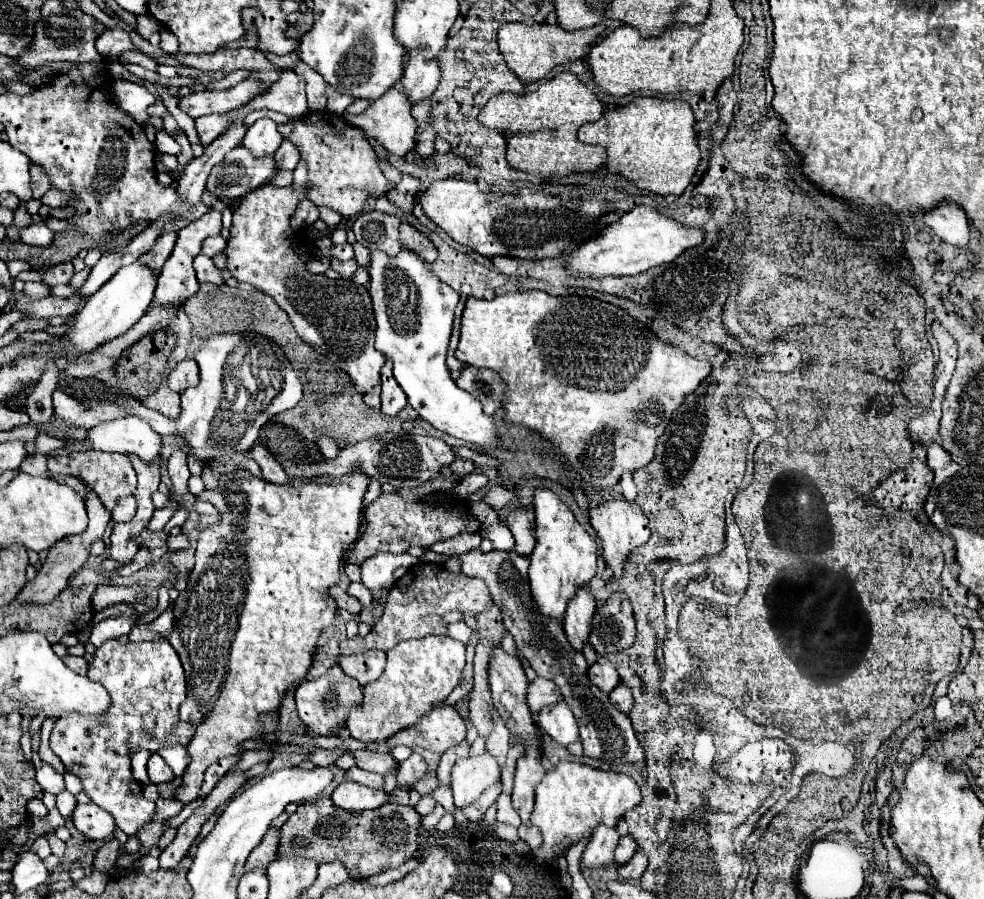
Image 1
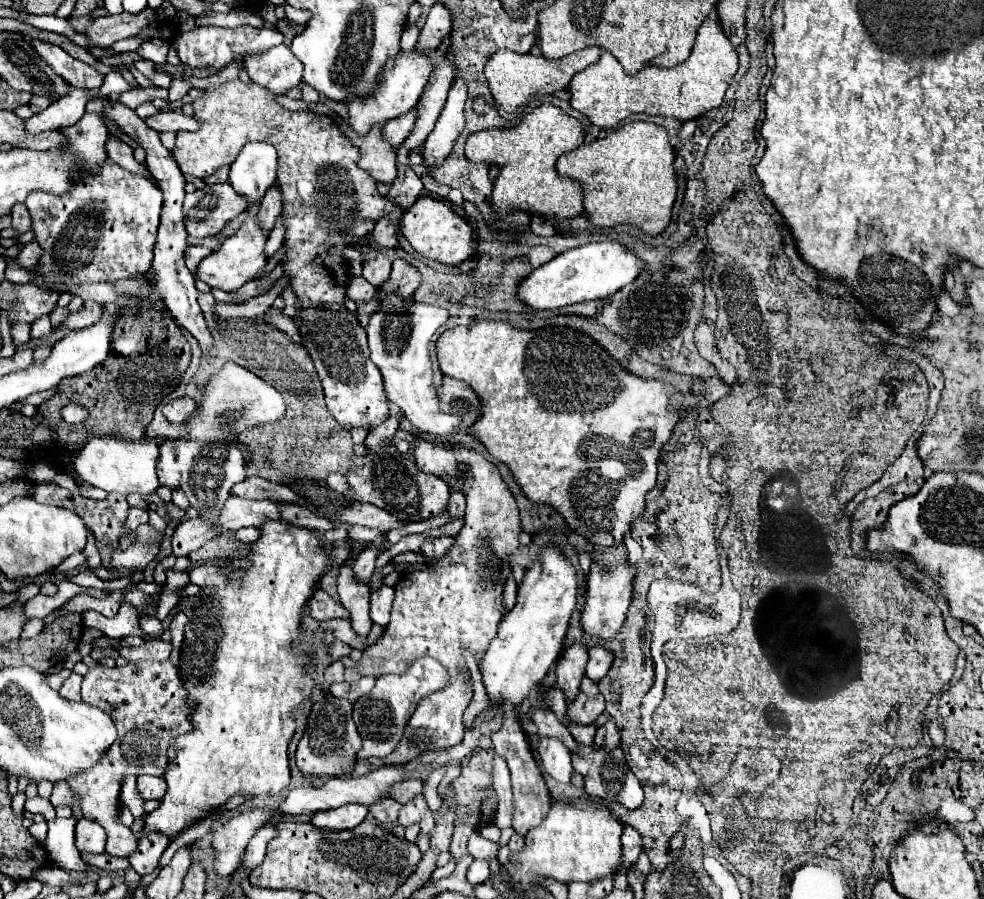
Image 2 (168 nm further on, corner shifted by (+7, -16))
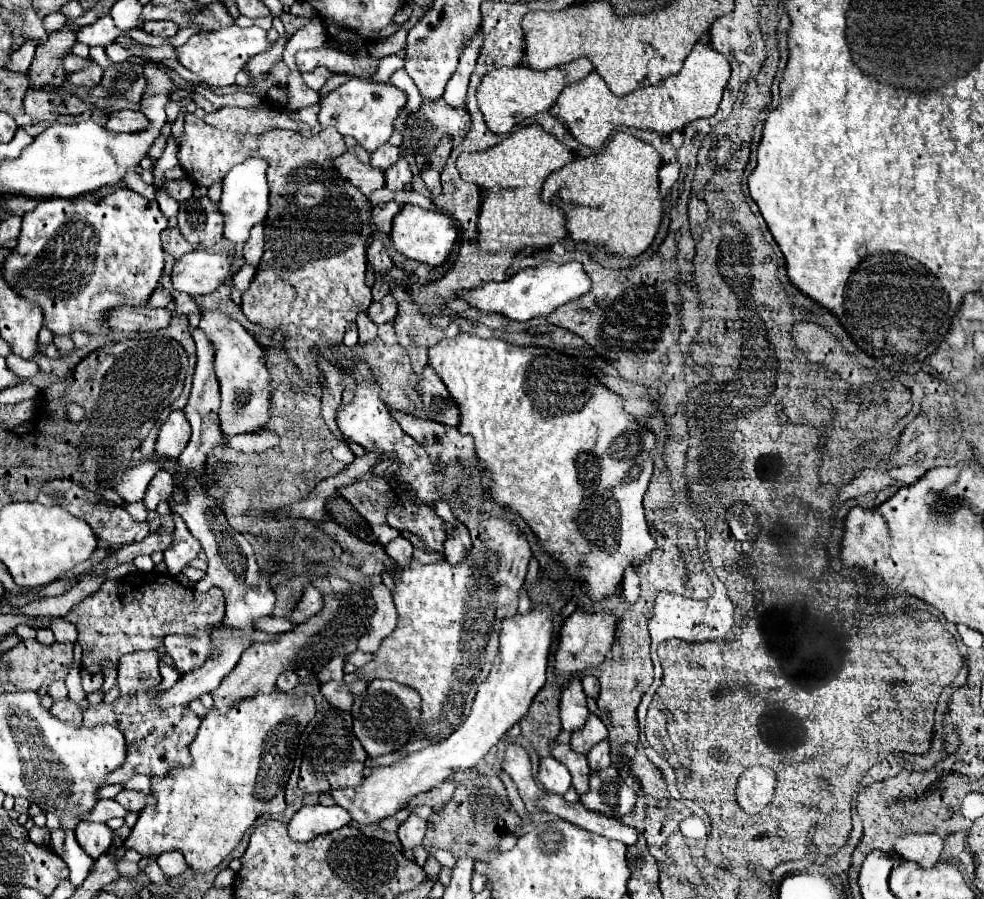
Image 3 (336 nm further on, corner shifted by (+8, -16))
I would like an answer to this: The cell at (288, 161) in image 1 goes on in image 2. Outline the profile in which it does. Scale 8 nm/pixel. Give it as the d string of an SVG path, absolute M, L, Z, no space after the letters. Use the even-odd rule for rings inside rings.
M274 184L274 188L270 188L270 192L266 192L266 196L260 202L260 226L264 230L272 230L274 228L274 220L282 210L282 194L278 192L278 186Z

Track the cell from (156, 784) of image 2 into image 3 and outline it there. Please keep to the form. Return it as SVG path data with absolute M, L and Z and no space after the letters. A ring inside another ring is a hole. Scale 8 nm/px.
M123 790L115 796L115 800L127 810L127 812L135 812L139 814L145 806L155 804L155 798L151 794L143 794L143 792L135 792L135 790Z

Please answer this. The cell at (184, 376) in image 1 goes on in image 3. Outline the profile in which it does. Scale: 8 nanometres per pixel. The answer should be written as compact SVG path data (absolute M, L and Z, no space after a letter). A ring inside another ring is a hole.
M175 410L169 414L167 422L161 426L157 442L155 442L155 456L159 458L177 458L183 448L187 446L191 436L191 426L185 418L183 410Z

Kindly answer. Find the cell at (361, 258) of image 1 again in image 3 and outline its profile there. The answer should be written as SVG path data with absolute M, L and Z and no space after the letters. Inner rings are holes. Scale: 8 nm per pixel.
M361 314L357 318L357 328L359 328L359 344L371 344L377 340L377 324L371 322L367 314Z

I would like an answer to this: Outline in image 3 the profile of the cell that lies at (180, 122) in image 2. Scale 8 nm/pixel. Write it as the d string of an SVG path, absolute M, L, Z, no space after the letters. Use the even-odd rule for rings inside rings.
M135 110L113 112L113 114L109 114L109 120L105 124L105 128L109 132L115 132L115 134L119 134L119 132L139 132L147 126L149 126L147 118L141 112L135 112Z

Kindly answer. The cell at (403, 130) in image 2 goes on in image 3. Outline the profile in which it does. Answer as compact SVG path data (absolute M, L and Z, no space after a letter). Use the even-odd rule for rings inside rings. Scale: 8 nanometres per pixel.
M383 144L377 152L371 154L371 166L379 168L383 172L387 168L391 168L393 164L397 164L397 160L399 160L399 148L391 146L391 144Z

